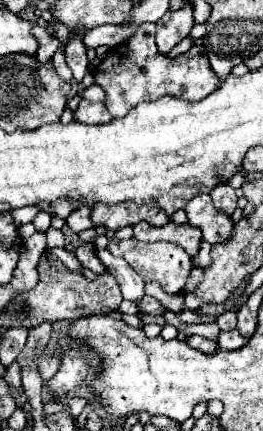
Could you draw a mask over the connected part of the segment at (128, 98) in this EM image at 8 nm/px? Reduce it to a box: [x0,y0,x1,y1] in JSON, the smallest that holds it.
[94,24,220,118]

